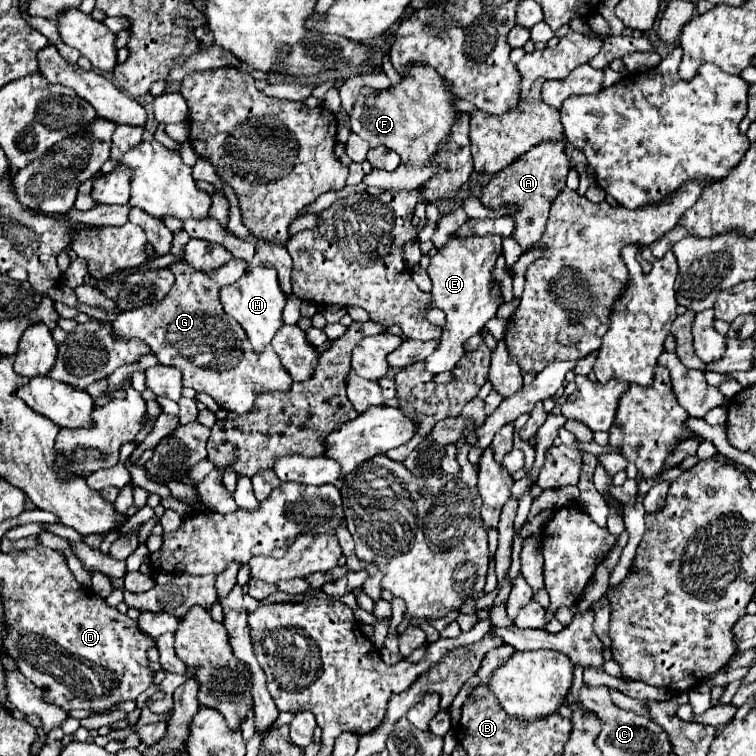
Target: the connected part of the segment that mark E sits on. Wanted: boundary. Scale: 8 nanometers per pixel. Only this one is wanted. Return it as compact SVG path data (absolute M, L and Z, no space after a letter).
M457 236L447 242L435 256L431 256L431 264L427 268L429 278L433 280L433 306L445 312L445 326L439 338L437 350L425 360L429 372L439 374L453 370L459 358L465 354L463 342L477 334L487 320L491 320L497 308L503 304L501 296L493 296L493 268L495 260L501 254L501 236Z

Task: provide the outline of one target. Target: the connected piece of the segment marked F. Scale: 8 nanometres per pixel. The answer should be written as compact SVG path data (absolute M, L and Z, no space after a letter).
M409 64L397 86L357 98L351 110L351 130L367 140L371 148L385 146L395 150L405 164L427 166L437 148L447 142L451 124L457 120L459 110L451 104L453 98L445 80L431 66Z

